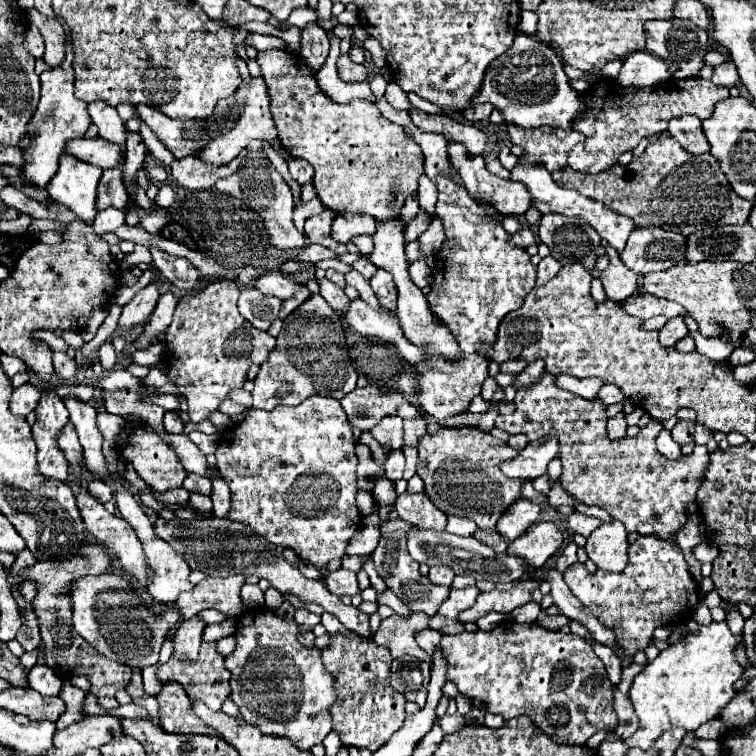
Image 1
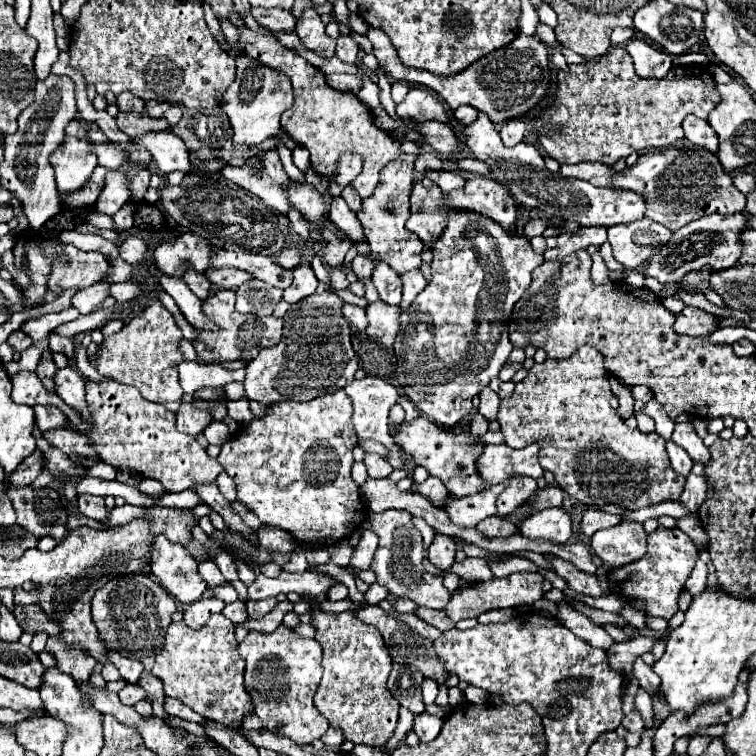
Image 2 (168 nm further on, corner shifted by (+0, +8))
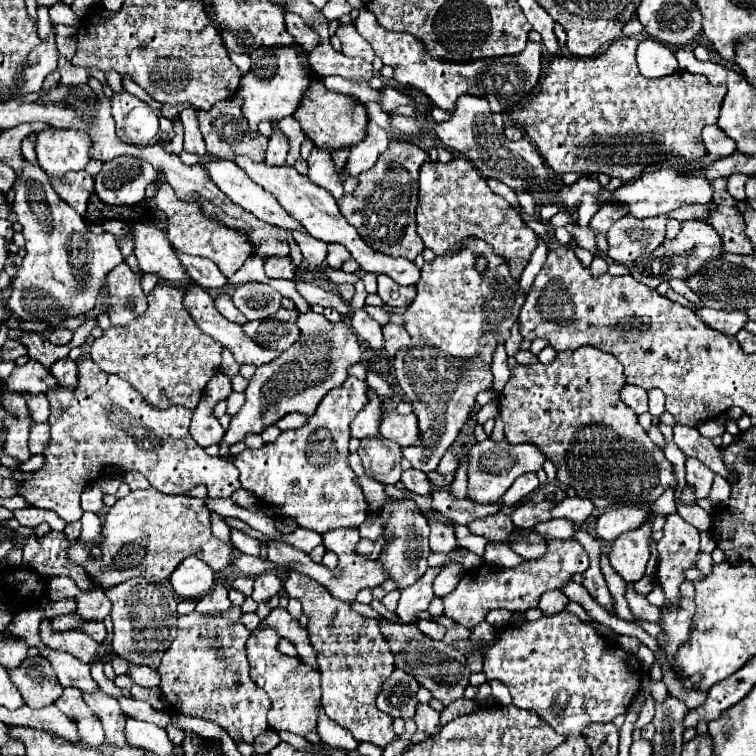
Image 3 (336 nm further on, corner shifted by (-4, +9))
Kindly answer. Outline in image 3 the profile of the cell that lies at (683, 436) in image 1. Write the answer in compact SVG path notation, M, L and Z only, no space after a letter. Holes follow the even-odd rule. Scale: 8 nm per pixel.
M674 425L674 443L676 447L686 455L694 457L700 463L704 463L708 469L712 469L716 475L730 477L730 471L726 469L720 449L714 447L714 443L698 433L696 427L684 427L684 425Z

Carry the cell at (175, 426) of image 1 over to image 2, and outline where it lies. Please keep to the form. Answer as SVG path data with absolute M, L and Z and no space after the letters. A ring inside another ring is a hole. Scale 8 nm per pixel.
M188 404L188 412L176 412L176 428L190 436L198 436L210 420L212 414L208 410L198 410L192 404Z

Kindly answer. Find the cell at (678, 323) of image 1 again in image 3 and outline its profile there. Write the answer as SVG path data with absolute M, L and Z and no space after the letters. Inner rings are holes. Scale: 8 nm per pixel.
M700 309L696 311L698 317L706 319L706 325L710 325L712 329L718 329L720 333L730 333L736 335L748 321L748 315L742 311L716 311L716 309Z

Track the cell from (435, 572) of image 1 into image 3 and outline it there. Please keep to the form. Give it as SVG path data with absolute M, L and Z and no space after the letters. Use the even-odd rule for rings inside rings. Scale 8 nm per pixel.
M430 519L430 549L434 553L450 553L456 549L456 535L454 535L454 527L444 525L442 521Z

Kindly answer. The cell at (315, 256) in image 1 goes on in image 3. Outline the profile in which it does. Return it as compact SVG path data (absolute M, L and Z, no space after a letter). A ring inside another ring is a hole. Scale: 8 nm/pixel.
M272 257L266 261L266 277L270 279L294 279L294 275L290 257Z

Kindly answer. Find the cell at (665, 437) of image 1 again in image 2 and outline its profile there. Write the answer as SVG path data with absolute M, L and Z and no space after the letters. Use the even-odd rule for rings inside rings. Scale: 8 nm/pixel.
M668 440L666 442L666 452L670 456L670 462L672 462L674 470L682 476L688 476L690 468L692 468L692 458L686 454L686 450L682 450L682 446L678 446L678 444L674 444L674 440Z

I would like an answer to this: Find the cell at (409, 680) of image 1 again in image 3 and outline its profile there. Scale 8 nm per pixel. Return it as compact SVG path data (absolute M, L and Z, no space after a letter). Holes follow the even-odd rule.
M396 669L384 681L376 699L376 707L394 719L396 717L410 719L414 717L414 709L418 705L418 699L416 699L418 687L420 685L416 683L414 677L410 677L402 669Z

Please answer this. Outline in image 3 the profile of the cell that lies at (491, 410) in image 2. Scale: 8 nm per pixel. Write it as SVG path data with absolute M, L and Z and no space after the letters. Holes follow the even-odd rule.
M490 401L490 403L488 403L488 405L484 405L484 407L482 407L482 411L476 415L476 423L478 423L478 425L482 425L484 421L494 419L494 417L498 417L498 403L496 403L496 401Z

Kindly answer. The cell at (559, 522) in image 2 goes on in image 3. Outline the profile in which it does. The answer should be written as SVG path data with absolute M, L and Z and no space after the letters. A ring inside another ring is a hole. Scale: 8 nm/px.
M568 497L562 503L558 503L552 509L552 517L564 517L574 521L576 529L582 527L582 523L592 515L594 503L590 499L580 499L580 497Z

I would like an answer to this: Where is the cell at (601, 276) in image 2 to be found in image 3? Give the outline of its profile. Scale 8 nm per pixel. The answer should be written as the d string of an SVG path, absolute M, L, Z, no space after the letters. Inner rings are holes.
M574 227L574 235L572 235L580 247L592 251L594 255L598 253L598 247L596 247L596 239L594 239L594 233L588 229L588 227Z

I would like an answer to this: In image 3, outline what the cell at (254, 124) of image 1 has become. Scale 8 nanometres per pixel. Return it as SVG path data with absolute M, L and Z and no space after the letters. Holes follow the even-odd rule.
M294 47L256 49L250 53L250 59L252 59L252 71L242 77L240 95L244 99L244 105L242 105L244 117L248 119L250 129L256 131L258 123L264 119L280 121L296 111L296 107L300 105L300 101L308 89L310 73L306 73L306 67Z

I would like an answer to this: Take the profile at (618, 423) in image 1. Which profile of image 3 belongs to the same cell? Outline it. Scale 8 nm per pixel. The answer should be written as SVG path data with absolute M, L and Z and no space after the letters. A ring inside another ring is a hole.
M626 385L620 393L622 401L636 413L636 415L642 415L648 411L648 393L642 389L642 387L636 387L636 385Z

